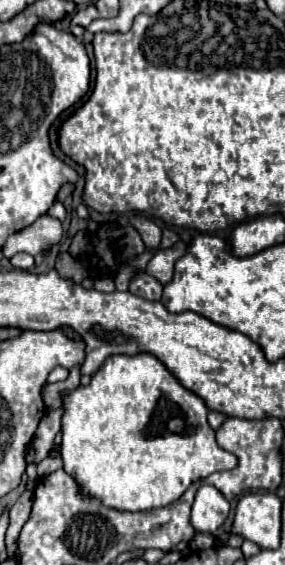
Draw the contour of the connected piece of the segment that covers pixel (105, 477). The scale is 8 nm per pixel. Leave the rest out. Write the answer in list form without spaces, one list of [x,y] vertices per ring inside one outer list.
[[[149,353],[135,357],[111,355],[91,377],[91,383],[67,393],[63,403],[67,407],[61,427],[63,469],[83,485],[85,493],[99,497],[107,507],[123,511],[163,507],[177,501],[193,481],[237,465],[237,457],[215,443],[215,431],[207,423],[209,409],[205,401],[185,389],[173,373]]]

